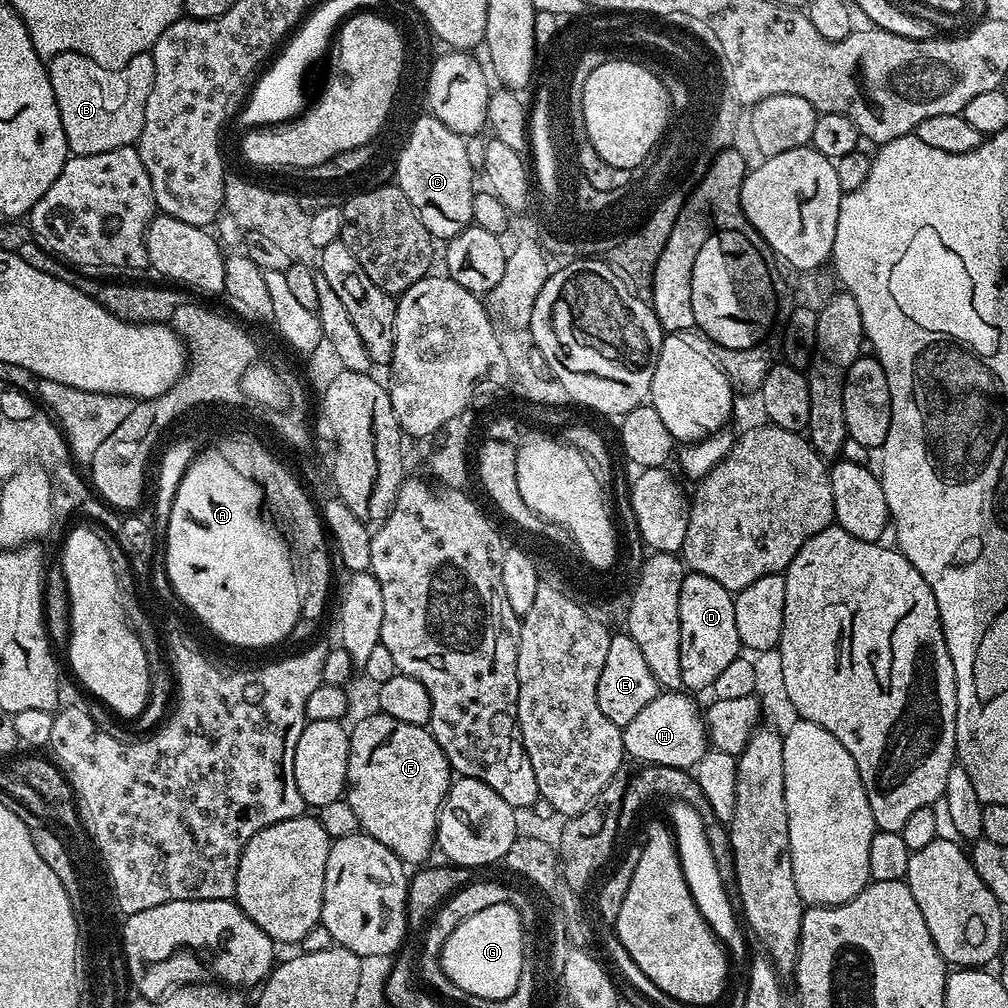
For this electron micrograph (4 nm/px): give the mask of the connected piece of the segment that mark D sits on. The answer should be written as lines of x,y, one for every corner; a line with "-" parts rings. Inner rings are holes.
688,572
682,582
682,594
678,594
678,618
682,685
685,689
711,689
718,673
742,652
738,625
734,623
733,593
728,592
726,586
718,586
714,578
706,578
706,574

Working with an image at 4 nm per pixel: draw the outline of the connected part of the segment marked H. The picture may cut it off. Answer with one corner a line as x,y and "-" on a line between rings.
664,690
657,694
644,709
622,730
624,750
629,757
641,760
641,765
695,769
696,763
710,750
705,713
683,691

